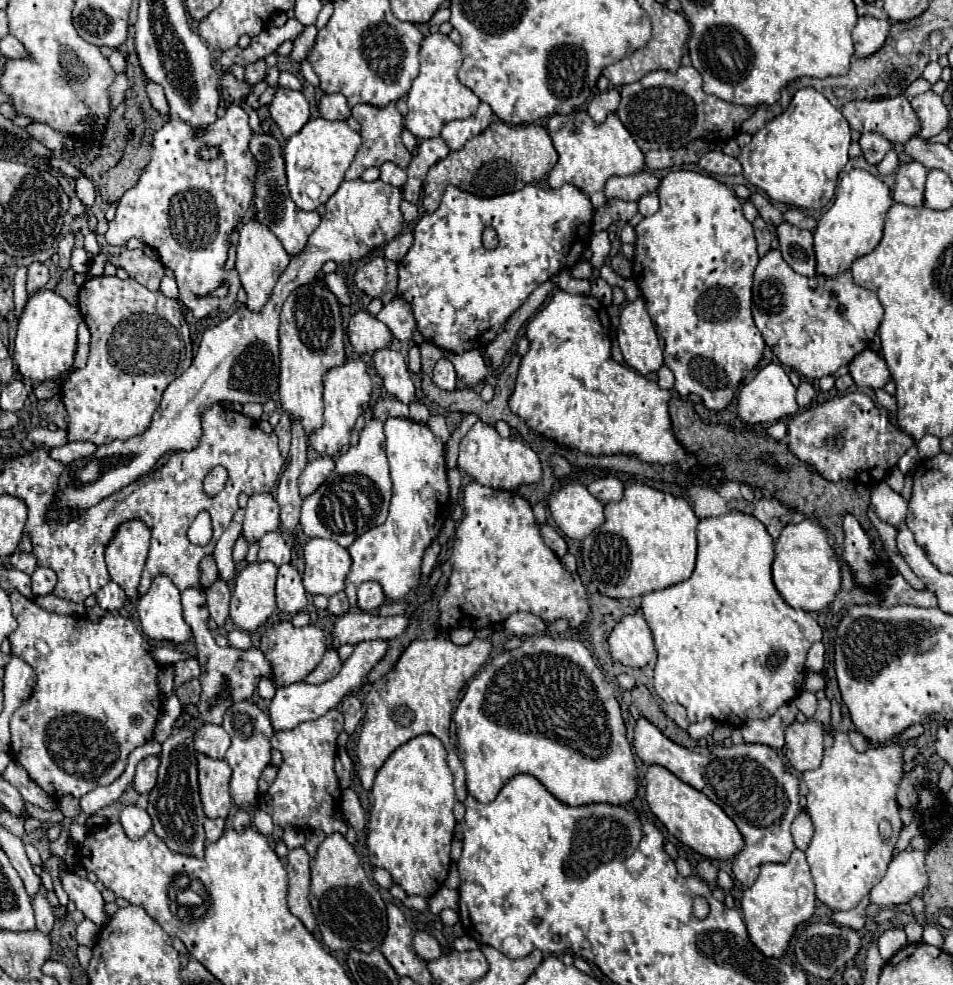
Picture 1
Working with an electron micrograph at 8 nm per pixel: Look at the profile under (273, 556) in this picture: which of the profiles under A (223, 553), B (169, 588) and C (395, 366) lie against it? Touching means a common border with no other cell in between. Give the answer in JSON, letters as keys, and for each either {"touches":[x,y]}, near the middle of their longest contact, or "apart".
{"A":"apart","B":"apart","C":"apart"}

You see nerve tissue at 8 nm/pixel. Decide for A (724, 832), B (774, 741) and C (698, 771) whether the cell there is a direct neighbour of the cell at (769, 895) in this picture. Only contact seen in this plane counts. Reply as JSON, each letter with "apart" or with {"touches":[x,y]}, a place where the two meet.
{"A":"apart","B":"apart","C":{"touches":[769,862]}}

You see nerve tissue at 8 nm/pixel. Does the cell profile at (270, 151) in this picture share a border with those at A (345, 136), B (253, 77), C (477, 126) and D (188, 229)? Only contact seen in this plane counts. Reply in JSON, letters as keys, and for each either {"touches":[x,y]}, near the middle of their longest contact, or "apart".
{"A":{"touches":[287,184]},"B":"apart","C":"apart","D":{"touches":[255,164]}}

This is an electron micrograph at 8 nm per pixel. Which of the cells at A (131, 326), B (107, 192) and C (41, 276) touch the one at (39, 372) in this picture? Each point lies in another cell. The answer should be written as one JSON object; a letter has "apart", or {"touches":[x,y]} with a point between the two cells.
{"A":{"touches":[79,312]},"B":"apart","C":{"touches":[38,290]}}

